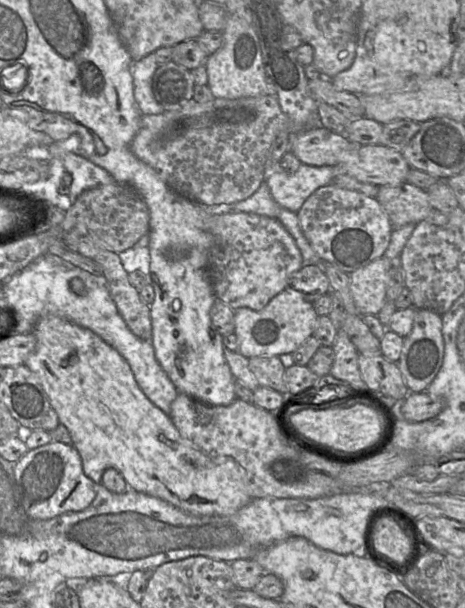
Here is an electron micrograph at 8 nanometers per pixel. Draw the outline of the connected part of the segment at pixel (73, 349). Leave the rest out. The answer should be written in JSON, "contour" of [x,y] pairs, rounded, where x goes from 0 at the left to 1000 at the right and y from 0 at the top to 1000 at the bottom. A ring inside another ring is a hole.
{"contour":[[[97,520],[88,523],[69,544],[77,554],[77,569],[62,584],[52,600],[80,617],[88,635],[101,648],[105,660],[127,686],[127,696],[135,697],[148,709],[155,720],[155,732],[168,742],[176,757],[176,768],[183,781],[202,794],[217,794],[222,776],[232,770],[247,770],[267,785],[277,804],[348,821],[387,839],[419,849],[490,849],[501,847],[529,832],[542,819],[531,811],[531,780],[501,753],[488,750],[458,750],[443,747],[406,724],[394,720],[363,683],[331,666],[297,635],[275,595],[262,584],[228,564],[200,544],[168,536],[153,528],[127,520]]]}

